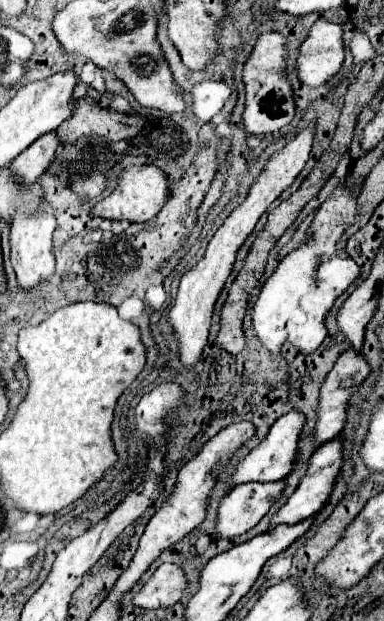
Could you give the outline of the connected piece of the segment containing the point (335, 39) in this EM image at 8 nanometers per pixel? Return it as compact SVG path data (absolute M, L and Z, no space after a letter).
M316 22L300 46L298 76L308 86L322 86L334 78L344 64L342 26L334 22Z

